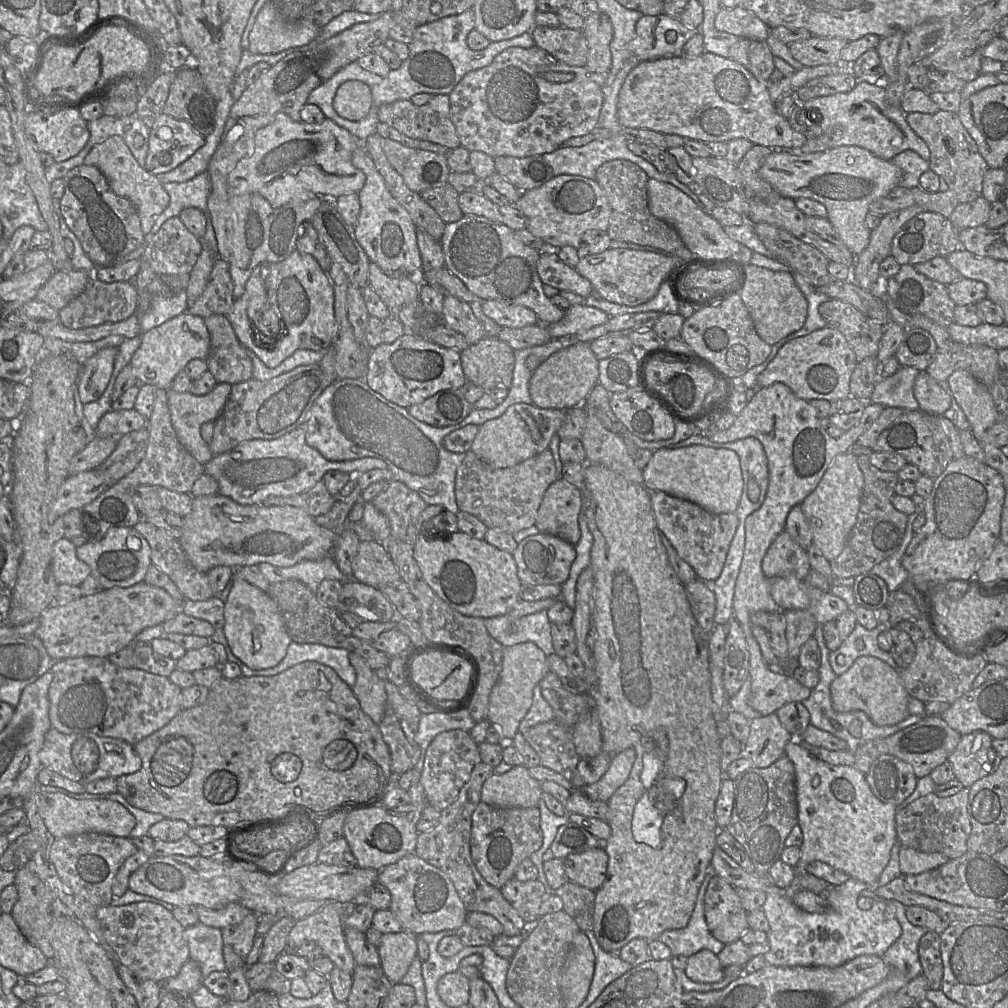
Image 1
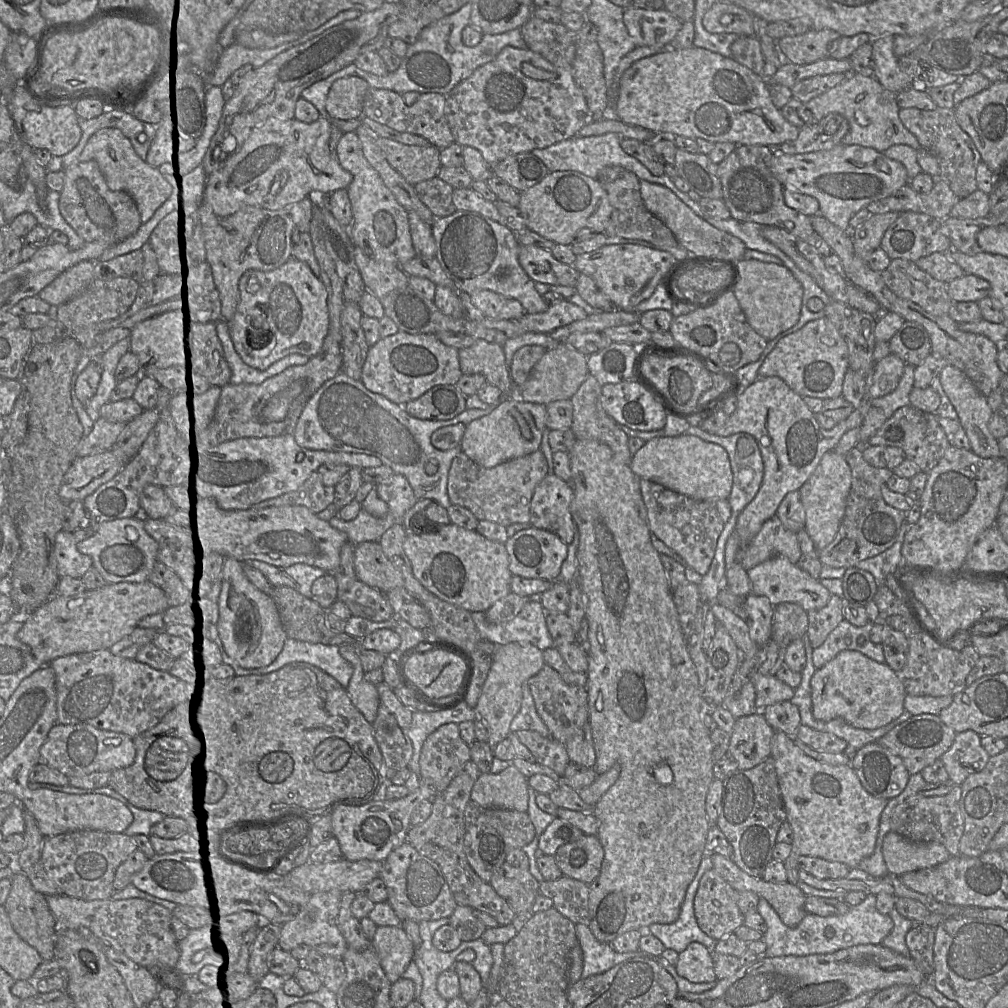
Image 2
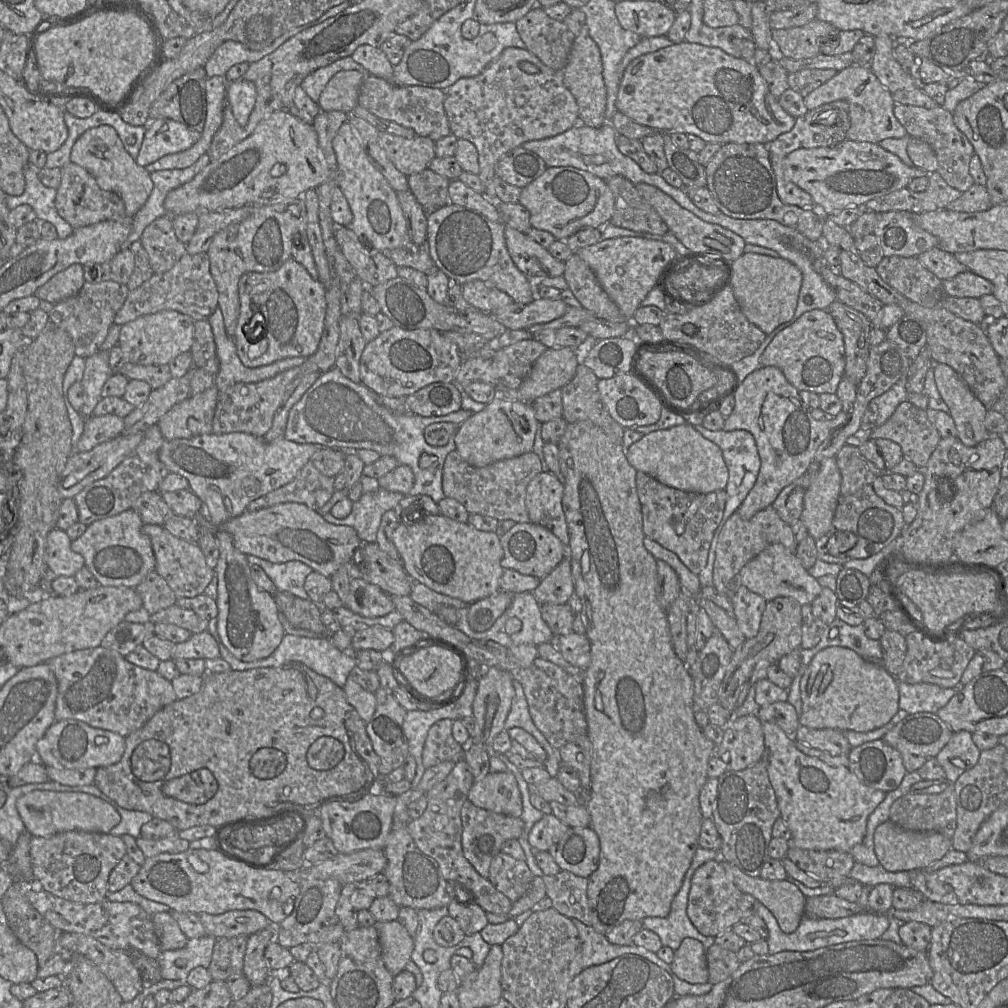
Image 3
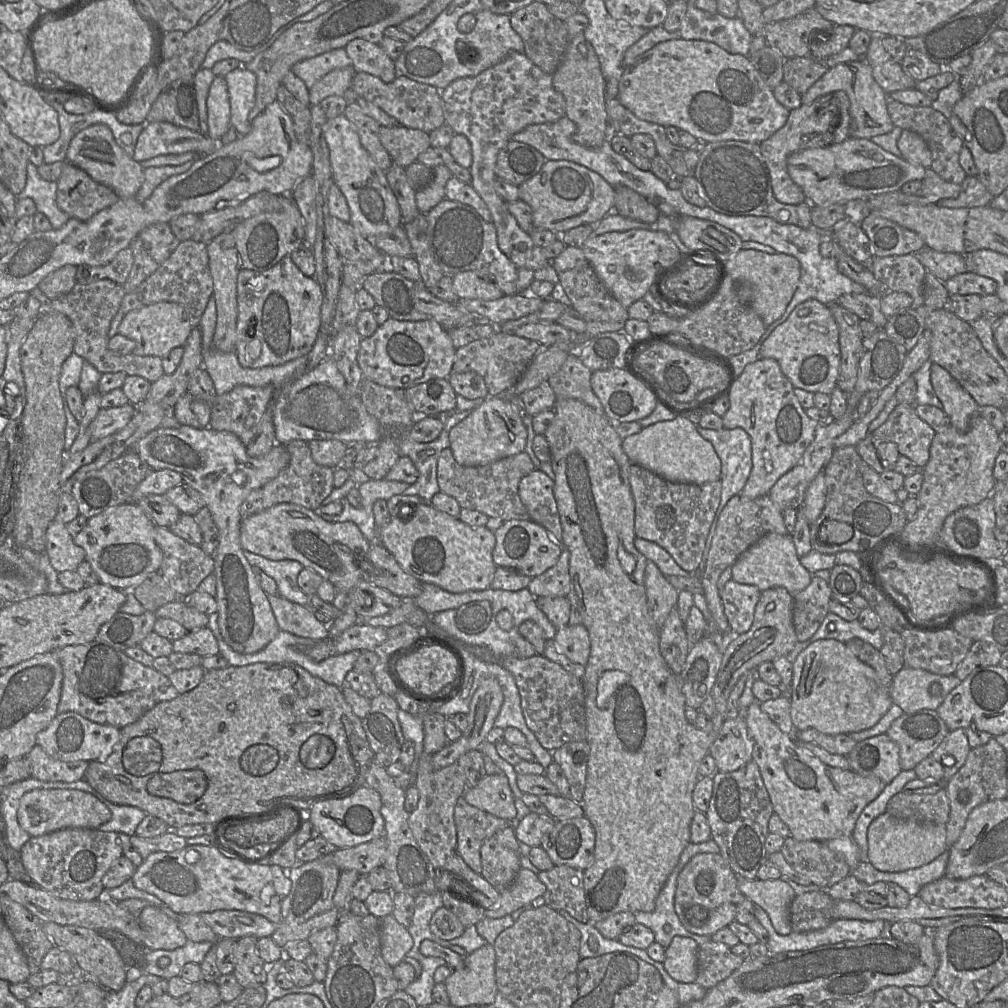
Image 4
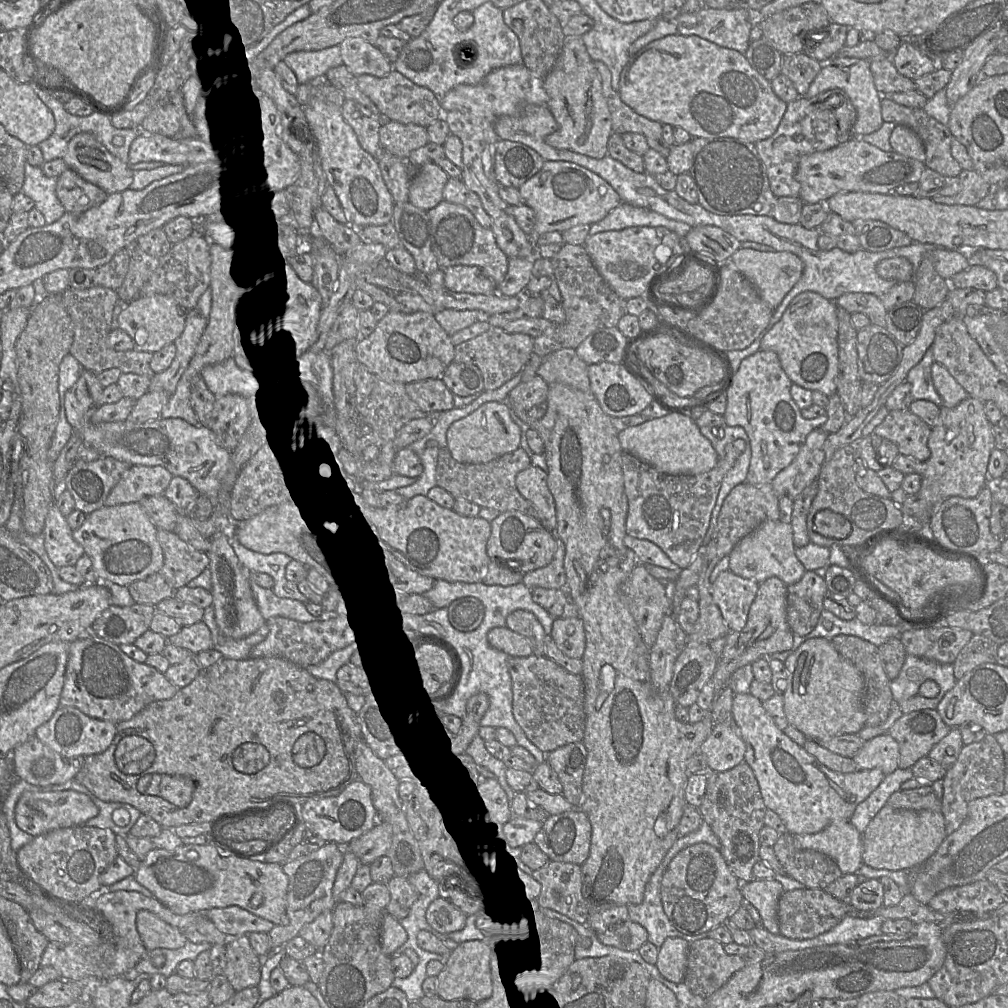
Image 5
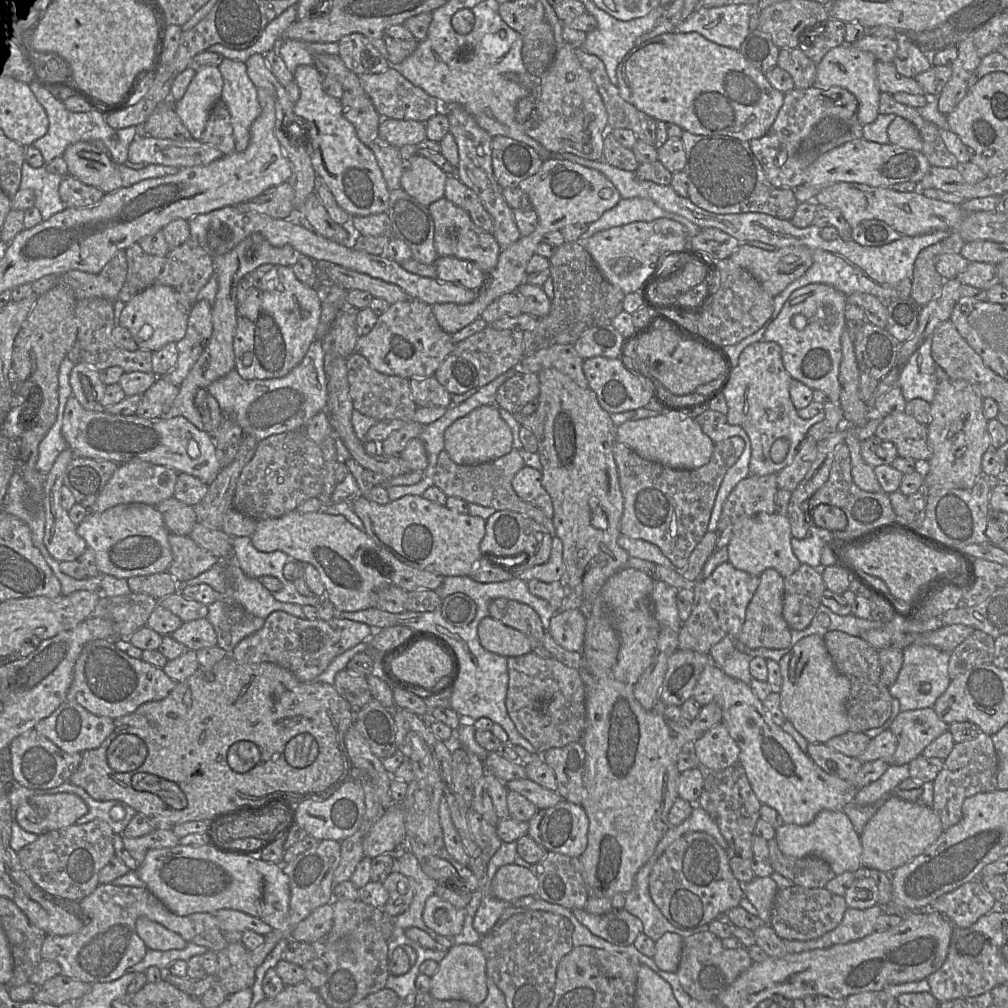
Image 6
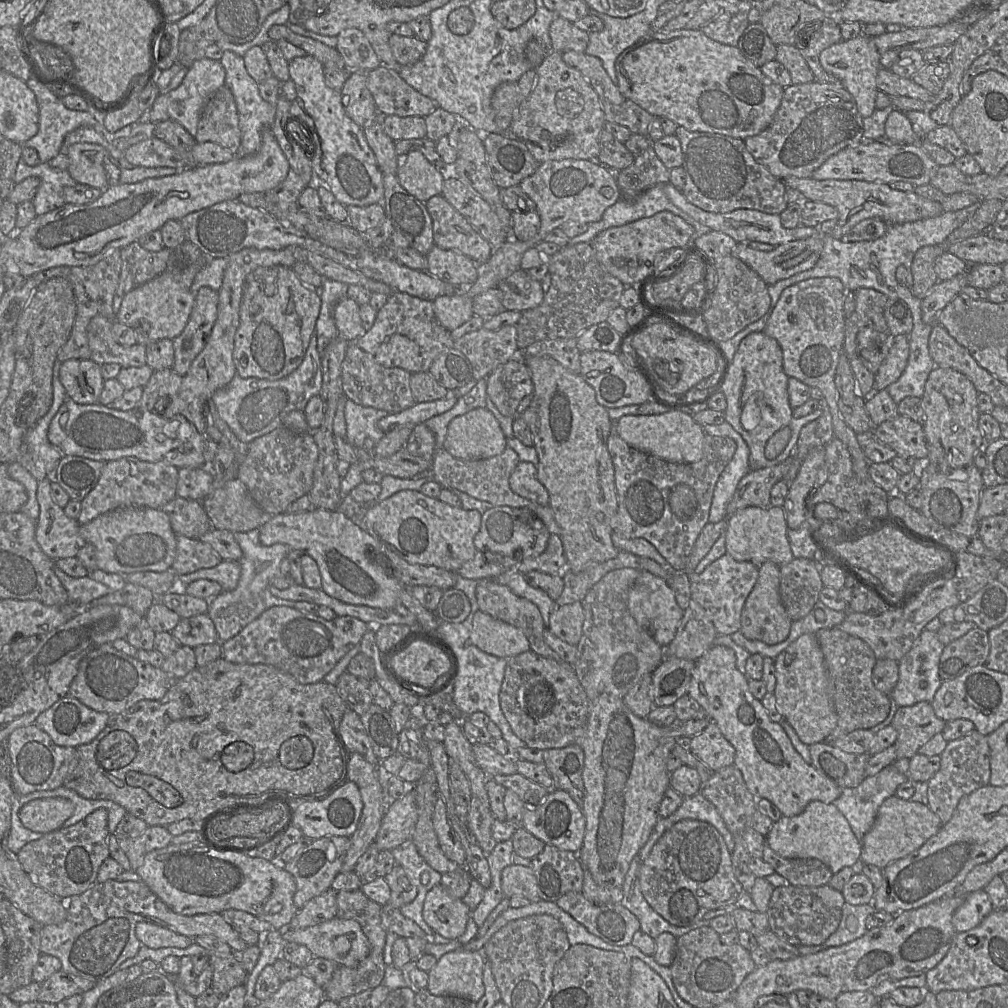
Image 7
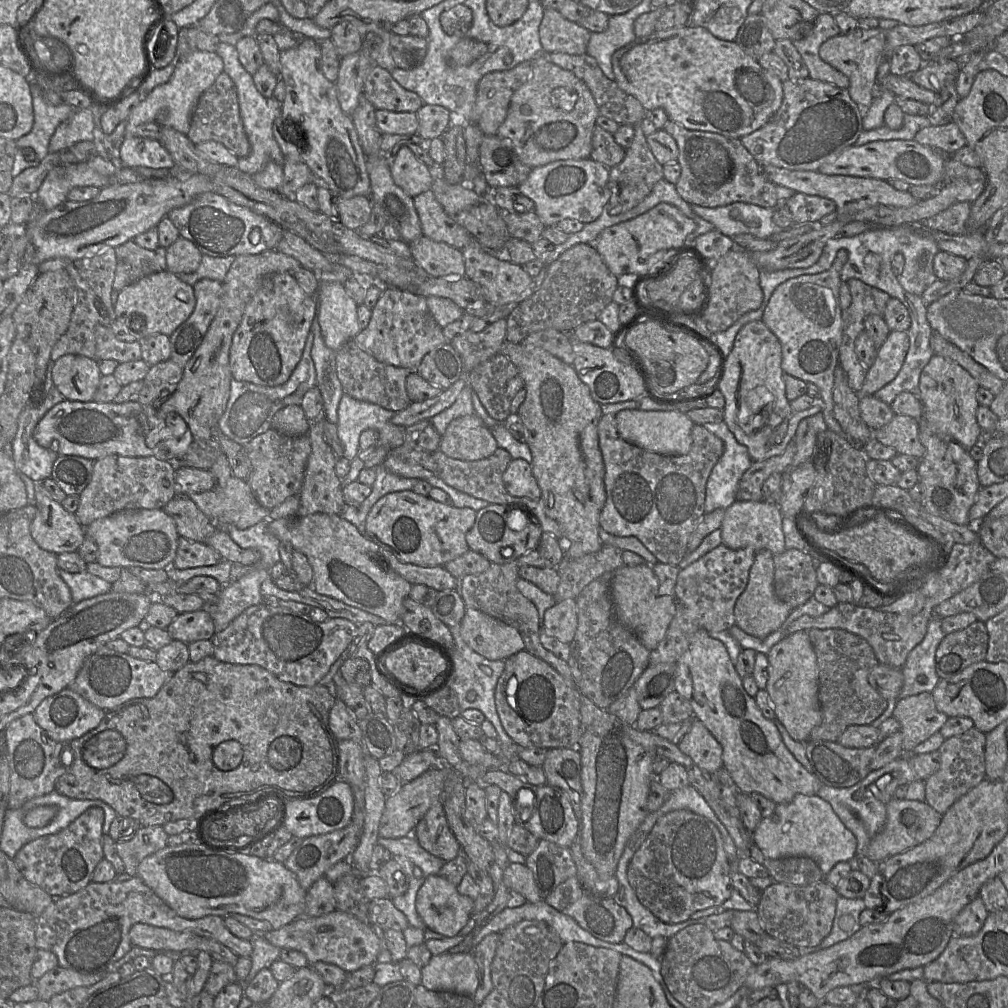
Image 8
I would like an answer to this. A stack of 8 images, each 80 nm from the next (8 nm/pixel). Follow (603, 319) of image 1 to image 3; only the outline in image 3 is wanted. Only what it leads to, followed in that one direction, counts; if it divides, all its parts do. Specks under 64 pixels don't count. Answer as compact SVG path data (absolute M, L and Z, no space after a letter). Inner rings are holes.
M538 298L528 304L513 302L489 314L507 329L519 330L558 319L567 307L561 299Z

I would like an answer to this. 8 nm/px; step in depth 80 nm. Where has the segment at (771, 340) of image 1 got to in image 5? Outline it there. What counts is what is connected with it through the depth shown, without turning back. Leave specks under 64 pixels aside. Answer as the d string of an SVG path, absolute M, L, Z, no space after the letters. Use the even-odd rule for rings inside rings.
M739 248L728 259L729 265L748 279L760 297L775 310L786 294L799 281L803 272L803 262L795 254L787 251L762 252L751 248Z

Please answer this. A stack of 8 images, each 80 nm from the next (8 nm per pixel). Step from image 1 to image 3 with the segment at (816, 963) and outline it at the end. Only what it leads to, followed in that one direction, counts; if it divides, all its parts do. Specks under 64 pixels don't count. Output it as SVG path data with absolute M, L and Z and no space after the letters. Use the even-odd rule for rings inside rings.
M864 887L859 900L856 902L862 908L860 913L839 919L810 919L803 917L799 927L791 934L784 933L770 910L760 904L756 914L763 919L768 928L768 938L765 941L768 943L769 953L776 954L783 951L807 952L852 941L881 938L889 927L889 919L887 915L877 914L869 909L868 895L871 888Z

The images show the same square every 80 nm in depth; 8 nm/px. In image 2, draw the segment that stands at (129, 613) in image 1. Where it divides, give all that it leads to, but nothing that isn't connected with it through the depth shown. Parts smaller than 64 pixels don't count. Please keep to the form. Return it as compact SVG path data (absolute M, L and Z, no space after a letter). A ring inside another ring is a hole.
M147 581L105 584L79 595L53 595L27 615L17 637L30 647L40 663L48 664L56 658L71 654L108 650L129 635L142 618L162 614L167 608L164 592Z

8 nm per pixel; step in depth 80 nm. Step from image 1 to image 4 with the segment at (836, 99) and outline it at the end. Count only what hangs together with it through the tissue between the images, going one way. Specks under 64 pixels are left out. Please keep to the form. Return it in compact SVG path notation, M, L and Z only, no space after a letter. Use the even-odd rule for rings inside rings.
M864 58L858 61L840 63L828 69L808 91L801 96L802 103L810 105L815 99L825 94L844 91L850 100L850 137L871 139L874 136L887 134L895 127L887 111L889 96L879 86L872 75L870 65Z

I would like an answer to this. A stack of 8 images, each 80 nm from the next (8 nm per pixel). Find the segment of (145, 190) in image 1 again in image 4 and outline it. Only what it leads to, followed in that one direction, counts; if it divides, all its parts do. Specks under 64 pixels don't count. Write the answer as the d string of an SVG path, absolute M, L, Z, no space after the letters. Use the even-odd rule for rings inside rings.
M104 124L92 125L77 133L70 143L66 161L113 190L119 198L136 197L145 180L143 167L126 154L117 144L111 129Z

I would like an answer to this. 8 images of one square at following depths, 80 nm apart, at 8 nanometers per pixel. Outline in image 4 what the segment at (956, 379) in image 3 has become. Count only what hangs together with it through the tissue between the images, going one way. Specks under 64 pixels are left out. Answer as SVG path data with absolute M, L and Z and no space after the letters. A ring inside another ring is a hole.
M936 363L931 365L931 383L943 411L950 418L951 426L966 432L971 418L979 413L980 406L946 369Z

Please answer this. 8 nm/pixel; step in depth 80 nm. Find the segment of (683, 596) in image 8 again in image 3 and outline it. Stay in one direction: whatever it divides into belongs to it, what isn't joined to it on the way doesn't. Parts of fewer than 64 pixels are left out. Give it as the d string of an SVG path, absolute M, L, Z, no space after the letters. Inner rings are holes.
M744 585L729 586L733 616L746 639L757 635L767 601Z

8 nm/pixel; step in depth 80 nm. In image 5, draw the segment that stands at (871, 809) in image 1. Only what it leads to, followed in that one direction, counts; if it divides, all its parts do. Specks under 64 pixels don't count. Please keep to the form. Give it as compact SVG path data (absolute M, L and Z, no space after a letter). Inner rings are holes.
M751 693L735 694L732 719L746 745L744 762L754 772L766 808L777 813L791 835L815 834L834 822L849 821L856 807L880 785L886 776L879 769L858 770L848 774L828 769L780 730L763 708L762 702Z

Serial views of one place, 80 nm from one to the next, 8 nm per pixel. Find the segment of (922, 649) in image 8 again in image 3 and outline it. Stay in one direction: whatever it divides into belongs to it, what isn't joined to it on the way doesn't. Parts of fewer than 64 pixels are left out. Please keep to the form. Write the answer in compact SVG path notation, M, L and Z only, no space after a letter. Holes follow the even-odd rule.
M898 682L899 708L908 714L929 712L937 714L956 694L955 688L942 688L931 683Z

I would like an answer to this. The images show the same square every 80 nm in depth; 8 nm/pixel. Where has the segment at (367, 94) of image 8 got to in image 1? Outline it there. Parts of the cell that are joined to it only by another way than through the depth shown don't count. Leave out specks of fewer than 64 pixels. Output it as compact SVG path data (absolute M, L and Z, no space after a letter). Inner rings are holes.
M434 95L422 106L416 106L410 100L397 100L383 104L378 109L378 119L381 123L395 128L409 138L440 144L450 150L461 146L460 139L451 120L449 95Z

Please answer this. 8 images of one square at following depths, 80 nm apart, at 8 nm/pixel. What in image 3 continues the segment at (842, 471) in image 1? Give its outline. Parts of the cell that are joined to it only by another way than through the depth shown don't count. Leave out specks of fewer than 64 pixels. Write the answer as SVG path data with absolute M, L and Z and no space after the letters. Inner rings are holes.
M835 457L824 459L805 492L800 518L814 539L826 535L832 528L840 487L841 473Z

